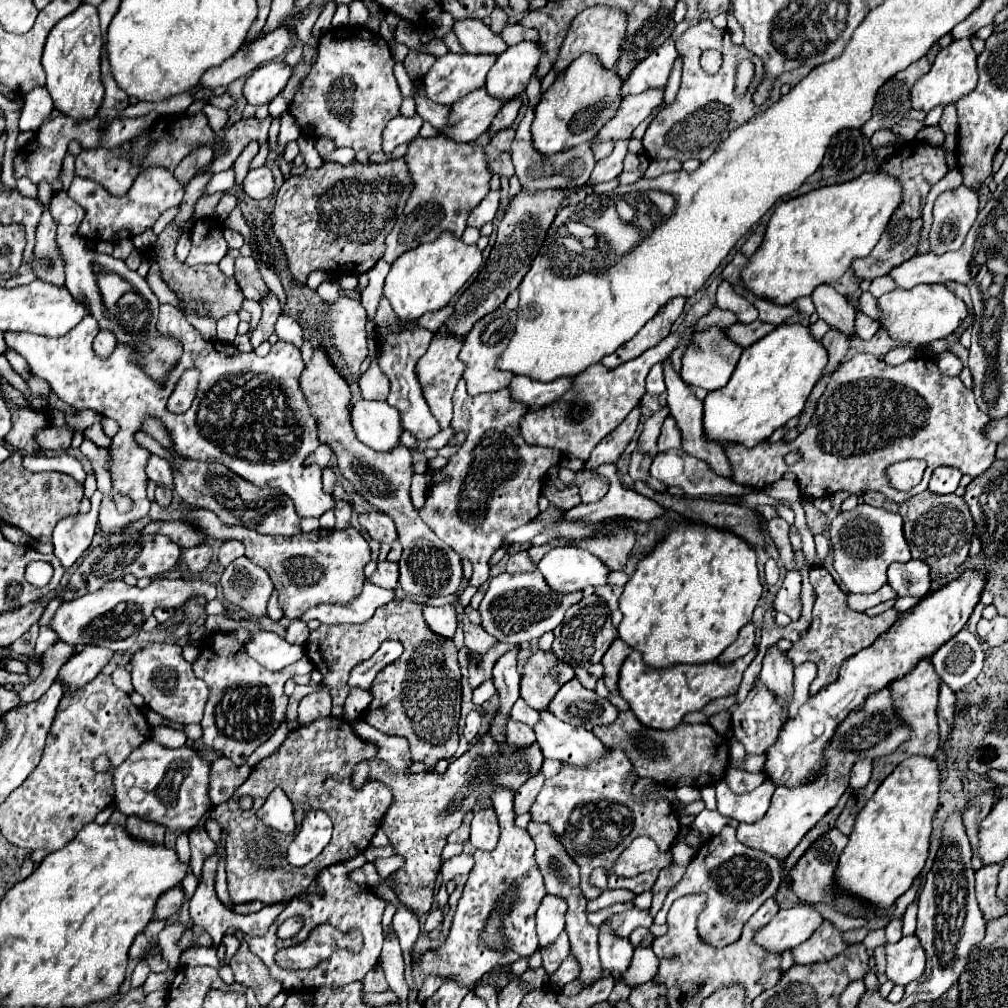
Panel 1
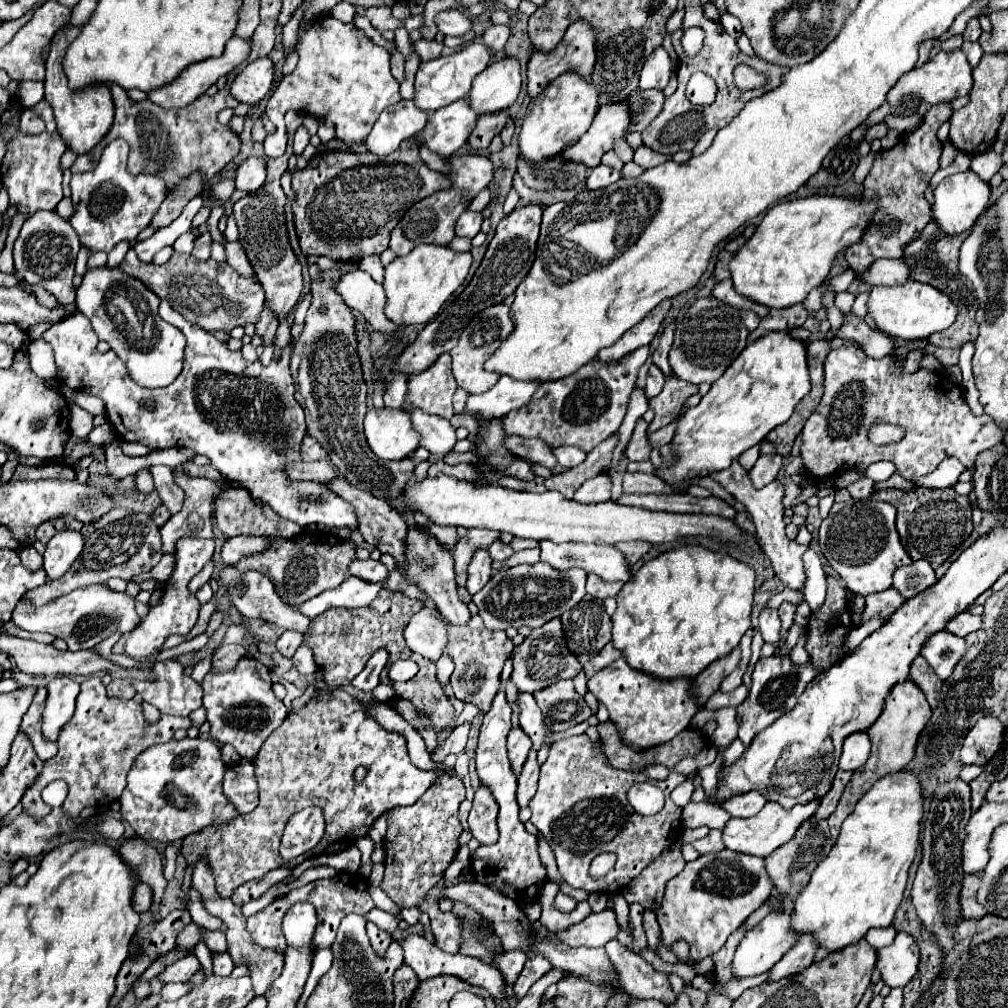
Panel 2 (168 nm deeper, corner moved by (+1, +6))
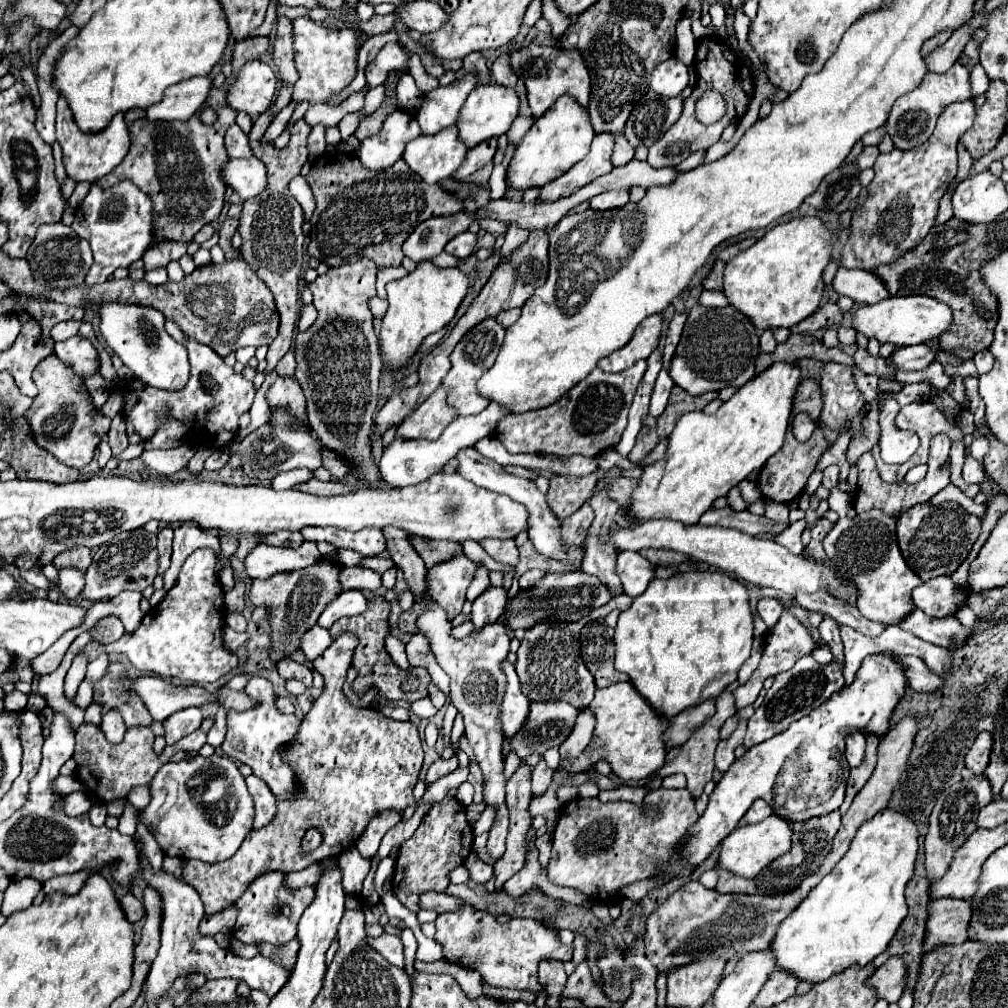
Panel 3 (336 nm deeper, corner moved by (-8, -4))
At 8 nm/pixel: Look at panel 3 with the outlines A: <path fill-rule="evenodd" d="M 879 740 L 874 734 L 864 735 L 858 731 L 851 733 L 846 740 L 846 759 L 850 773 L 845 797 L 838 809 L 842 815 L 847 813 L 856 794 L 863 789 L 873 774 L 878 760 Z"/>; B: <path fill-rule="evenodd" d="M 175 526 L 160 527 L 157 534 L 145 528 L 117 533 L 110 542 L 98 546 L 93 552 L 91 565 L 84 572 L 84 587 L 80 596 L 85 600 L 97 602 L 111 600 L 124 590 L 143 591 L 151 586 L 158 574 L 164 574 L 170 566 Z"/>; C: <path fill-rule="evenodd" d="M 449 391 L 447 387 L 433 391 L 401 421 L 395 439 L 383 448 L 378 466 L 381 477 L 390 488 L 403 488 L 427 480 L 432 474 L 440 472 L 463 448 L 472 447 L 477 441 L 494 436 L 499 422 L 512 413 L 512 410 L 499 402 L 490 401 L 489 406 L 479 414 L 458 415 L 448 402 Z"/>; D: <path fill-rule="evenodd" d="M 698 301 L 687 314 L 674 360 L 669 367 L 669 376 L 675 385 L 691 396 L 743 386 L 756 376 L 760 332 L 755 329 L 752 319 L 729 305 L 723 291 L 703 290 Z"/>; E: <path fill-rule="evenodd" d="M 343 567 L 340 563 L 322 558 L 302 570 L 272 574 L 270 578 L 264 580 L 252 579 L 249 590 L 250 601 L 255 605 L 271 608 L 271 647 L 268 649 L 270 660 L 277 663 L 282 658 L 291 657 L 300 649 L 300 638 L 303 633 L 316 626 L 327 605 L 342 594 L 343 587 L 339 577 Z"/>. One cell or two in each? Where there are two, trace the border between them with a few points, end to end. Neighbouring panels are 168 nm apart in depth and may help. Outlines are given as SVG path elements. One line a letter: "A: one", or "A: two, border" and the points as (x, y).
A: two, border (866, 735), (865, 757), (860, 764), (850, 768)
B: two, border (157, 534), (158, 554), (158, 573)
C: two, border (457, 414), (435, 439), (396, 437)
D: two, border (699, 303), (708, 306), (728, 305)
E: one

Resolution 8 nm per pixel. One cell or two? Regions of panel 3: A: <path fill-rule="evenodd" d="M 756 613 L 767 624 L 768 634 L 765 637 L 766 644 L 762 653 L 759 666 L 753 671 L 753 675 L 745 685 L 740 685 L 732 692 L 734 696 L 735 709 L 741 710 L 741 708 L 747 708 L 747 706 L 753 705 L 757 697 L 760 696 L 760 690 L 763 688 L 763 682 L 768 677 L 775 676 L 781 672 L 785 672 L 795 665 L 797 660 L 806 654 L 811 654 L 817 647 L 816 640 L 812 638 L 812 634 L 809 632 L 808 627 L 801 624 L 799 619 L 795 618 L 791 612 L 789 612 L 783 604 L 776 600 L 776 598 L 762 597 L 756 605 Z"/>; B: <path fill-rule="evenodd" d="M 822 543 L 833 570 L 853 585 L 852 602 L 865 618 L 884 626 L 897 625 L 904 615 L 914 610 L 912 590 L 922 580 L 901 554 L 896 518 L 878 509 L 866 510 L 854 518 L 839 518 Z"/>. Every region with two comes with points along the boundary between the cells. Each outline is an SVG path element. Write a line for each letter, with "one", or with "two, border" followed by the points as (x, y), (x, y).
A: two, border (785, 606), (776, 624), (770, 629)
B: one

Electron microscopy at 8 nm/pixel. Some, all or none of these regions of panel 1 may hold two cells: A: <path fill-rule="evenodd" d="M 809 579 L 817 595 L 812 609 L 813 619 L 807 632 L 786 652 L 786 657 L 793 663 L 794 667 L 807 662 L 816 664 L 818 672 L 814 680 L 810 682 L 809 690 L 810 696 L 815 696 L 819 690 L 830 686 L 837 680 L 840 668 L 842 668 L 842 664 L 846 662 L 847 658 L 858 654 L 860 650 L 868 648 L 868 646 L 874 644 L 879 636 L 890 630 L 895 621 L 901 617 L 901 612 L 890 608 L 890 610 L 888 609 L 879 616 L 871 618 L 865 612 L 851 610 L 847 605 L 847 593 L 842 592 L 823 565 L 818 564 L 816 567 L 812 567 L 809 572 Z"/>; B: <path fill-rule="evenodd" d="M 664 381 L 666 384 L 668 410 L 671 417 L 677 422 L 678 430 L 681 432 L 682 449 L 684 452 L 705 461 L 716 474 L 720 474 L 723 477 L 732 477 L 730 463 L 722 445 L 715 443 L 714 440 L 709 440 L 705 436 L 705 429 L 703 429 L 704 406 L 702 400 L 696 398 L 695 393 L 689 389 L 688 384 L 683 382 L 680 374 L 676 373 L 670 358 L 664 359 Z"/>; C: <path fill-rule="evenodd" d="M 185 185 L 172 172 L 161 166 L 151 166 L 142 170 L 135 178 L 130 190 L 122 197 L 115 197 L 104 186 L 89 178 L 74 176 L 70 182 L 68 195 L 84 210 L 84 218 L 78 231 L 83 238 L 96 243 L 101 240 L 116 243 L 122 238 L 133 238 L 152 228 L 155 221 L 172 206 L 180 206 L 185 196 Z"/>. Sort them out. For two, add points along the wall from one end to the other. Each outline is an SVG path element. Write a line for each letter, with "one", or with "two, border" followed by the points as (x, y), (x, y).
A: one
B: one
C: one

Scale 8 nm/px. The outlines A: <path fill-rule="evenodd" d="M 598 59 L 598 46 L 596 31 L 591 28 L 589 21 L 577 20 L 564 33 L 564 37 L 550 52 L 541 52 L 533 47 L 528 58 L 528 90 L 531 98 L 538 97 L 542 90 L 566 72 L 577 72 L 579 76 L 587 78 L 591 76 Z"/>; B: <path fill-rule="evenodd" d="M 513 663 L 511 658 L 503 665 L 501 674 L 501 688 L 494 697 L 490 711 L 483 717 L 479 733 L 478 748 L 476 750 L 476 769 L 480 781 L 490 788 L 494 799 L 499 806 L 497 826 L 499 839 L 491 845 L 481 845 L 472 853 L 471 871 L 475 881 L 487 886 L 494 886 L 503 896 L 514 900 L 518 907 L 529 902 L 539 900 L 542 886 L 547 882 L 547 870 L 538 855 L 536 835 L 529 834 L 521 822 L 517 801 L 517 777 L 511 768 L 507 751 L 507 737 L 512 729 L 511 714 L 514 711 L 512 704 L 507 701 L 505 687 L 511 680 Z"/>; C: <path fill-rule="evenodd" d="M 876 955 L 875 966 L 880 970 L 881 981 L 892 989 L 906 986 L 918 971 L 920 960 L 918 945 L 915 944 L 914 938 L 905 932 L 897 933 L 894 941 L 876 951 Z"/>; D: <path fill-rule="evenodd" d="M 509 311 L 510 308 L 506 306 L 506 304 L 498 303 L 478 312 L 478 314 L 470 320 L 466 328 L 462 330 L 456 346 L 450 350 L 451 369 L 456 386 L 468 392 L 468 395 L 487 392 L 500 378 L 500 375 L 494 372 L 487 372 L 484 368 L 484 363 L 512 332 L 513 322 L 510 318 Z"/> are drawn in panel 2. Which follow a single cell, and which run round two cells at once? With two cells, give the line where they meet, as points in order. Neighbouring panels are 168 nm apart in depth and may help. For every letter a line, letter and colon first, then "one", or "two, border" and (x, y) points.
A: one
B: one
C: one
D: one

